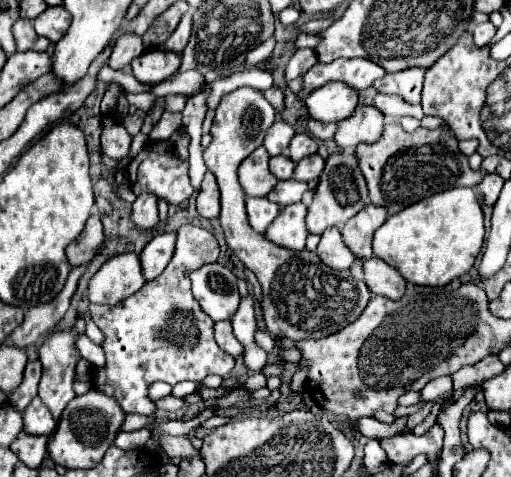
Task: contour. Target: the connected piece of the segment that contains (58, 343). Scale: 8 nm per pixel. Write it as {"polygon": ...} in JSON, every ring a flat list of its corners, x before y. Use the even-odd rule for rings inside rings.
{"polygon":[[85,314,77,316,77,320,71,328,51,332,39,348,39,360,43,364,43,376,41,376,41,382,39,382,39,396,45,402,45,406,51,410,55,420,59,420,59,416,61,416,63,408,67,406,67,402,75,398,71,382,75,380,75,366,81,360,81,356,77,356,77,348,75,348,77,332,85,334]]}

